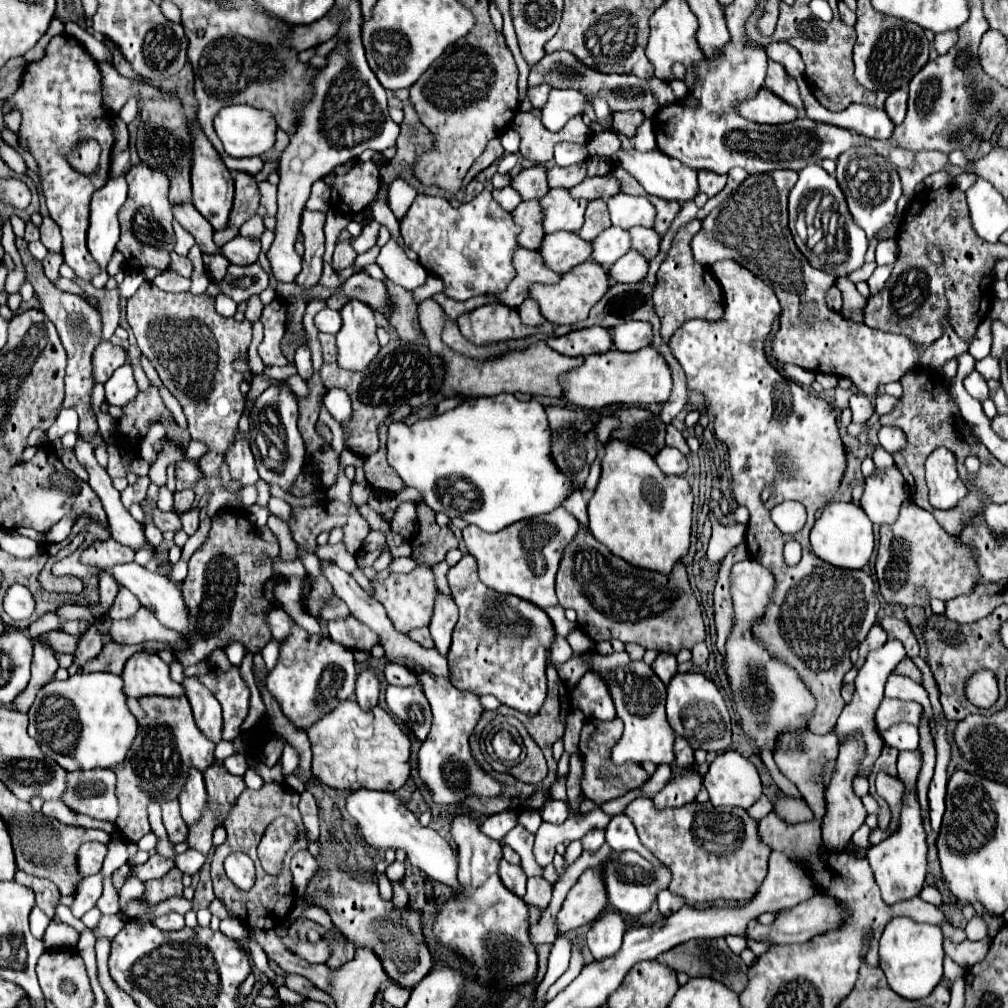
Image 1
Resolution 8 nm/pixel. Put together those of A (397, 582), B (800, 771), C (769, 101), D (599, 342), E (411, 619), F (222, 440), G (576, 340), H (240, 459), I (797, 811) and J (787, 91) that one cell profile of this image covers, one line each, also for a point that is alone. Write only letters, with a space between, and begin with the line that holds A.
A E
B
C
D G
F
H
I
J

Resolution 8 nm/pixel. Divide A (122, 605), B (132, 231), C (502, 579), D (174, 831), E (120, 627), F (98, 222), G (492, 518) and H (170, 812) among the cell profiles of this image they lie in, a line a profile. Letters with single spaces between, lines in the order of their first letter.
A
B
C
D H
E
F
G

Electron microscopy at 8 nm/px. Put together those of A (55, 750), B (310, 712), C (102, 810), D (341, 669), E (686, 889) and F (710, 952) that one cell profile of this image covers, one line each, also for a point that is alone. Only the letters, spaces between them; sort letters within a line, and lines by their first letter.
A
B D
C
E
F

